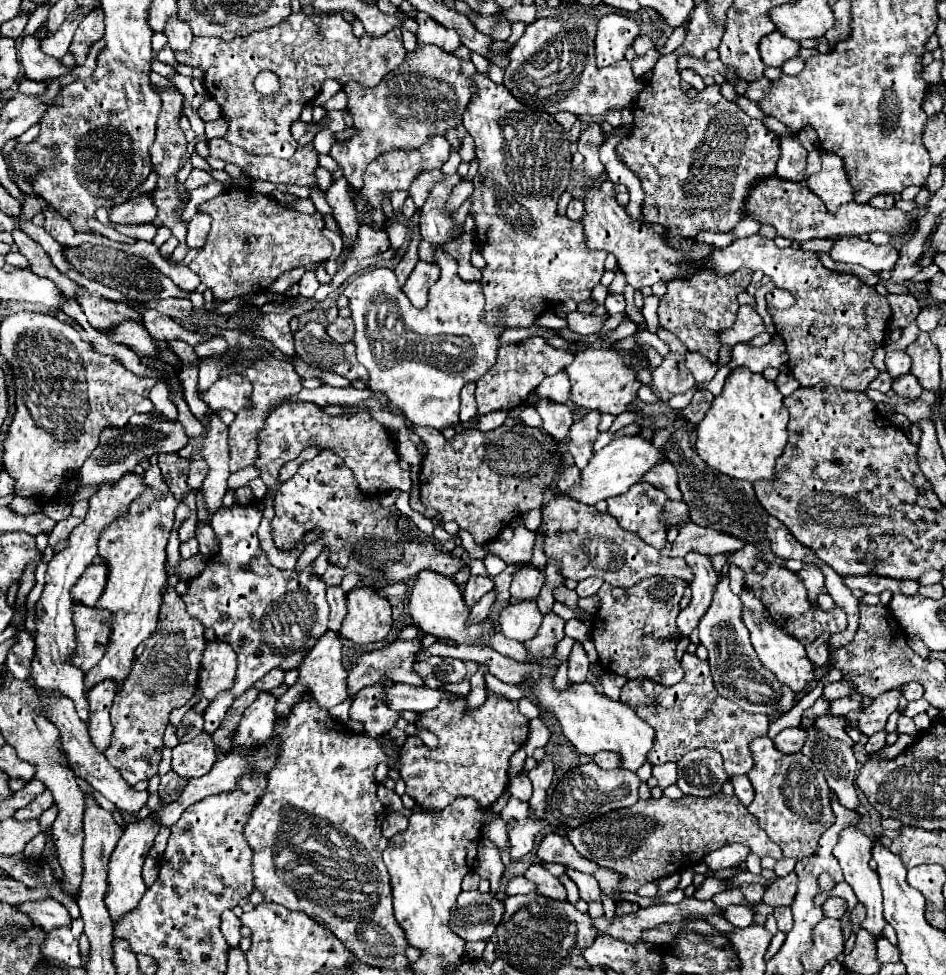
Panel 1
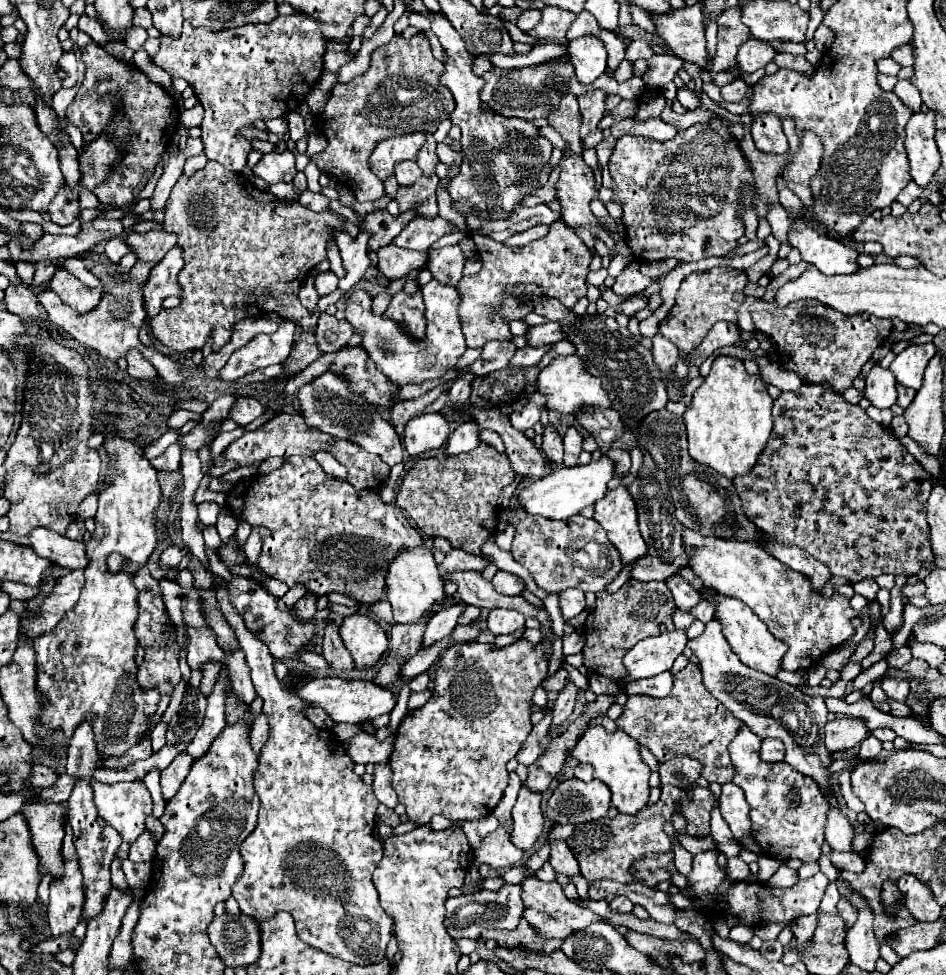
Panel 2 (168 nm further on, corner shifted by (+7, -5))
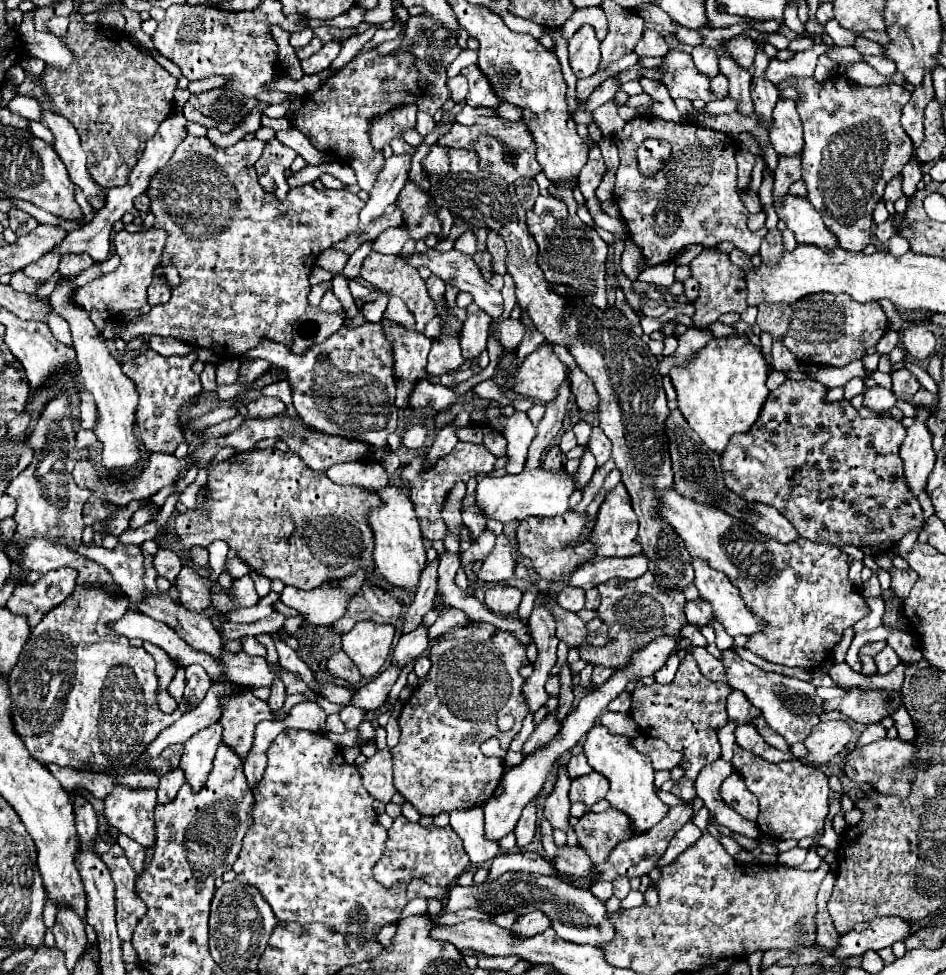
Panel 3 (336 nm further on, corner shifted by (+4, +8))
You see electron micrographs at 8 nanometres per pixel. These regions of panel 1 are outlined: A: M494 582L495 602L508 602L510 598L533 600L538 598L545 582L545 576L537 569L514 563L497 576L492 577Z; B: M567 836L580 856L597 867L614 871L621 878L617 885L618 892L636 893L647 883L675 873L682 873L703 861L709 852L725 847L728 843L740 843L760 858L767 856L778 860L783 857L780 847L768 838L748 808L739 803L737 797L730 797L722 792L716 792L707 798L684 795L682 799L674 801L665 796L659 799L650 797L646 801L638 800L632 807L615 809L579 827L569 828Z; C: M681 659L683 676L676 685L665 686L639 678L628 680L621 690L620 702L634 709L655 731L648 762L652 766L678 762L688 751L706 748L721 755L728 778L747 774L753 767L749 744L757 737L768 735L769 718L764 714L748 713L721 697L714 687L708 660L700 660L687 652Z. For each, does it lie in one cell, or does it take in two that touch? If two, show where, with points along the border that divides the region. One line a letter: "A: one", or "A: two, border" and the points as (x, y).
A: two, border (524, 566), (511, 576), (509, 585), (511, 596)
B: one
C: one

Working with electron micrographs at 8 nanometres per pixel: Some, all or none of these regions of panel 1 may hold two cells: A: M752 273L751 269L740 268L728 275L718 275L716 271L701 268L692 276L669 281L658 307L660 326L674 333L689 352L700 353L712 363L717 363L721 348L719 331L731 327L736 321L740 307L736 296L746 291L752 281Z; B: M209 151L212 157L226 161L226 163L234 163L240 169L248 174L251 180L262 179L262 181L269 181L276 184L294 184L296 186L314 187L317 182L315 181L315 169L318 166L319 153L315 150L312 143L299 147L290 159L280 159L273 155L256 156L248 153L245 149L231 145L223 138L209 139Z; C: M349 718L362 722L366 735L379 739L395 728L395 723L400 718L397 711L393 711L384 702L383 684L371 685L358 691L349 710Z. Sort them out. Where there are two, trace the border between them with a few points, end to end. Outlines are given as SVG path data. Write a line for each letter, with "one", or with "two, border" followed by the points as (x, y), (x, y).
A: one
B: one
C: one

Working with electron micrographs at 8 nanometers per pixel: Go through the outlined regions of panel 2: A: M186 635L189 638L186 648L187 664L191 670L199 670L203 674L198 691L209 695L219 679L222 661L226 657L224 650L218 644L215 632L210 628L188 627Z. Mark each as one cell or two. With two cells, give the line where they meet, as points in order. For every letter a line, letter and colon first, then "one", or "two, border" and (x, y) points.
A: two, border (221, 662), (211, 660), (203, 666), (203, 672)

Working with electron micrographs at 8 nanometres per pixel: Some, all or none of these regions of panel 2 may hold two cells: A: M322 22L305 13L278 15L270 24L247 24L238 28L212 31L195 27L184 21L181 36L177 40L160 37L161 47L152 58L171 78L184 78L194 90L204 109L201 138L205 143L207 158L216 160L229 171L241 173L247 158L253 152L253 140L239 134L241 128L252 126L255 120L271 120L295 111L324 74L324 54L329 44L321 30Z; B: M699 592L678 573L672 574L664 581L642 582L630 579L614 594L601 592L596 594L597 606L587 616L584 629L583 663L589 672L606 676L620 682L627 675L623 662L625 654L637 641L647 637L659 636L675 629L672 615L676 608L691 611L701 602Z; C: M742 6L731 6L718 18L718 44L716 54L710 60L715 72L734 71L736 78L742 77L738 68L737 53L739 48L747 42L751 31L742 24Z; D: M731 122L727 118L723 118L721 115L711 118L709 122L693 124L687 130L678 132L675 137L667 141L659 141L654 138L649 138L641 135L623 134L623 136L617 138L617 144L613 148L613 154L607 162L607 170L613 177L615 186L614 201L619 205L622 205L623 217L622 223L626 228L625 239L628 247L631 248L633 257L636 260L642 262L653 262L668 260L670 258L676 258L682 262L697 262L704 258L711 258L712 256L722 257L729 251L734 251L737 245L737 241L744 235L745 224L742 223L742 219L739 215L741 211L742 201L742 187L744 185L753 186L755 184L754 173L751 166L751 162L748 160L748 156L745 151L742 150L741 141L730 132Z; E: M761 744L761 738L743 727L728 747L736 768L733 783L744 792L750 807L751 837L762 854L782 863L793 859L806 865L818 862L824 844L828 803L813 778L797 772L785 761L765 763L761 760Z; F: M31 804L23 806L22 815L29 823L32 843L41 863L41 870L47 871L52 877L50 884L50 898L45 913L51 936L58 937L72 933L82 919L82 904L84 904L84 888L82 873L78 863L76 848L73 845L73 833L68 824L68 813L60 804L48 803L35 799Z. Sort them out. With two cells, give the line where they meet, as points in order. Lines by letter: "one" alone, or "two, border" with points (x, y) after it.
A: one
B: two, border (664, 580), (671, 594), (676, 607)
C: one
D: one
E: one
F: two, border (66, 811), (63, 814), (64, 835), (60, 847), (62, 874), (52, 878)

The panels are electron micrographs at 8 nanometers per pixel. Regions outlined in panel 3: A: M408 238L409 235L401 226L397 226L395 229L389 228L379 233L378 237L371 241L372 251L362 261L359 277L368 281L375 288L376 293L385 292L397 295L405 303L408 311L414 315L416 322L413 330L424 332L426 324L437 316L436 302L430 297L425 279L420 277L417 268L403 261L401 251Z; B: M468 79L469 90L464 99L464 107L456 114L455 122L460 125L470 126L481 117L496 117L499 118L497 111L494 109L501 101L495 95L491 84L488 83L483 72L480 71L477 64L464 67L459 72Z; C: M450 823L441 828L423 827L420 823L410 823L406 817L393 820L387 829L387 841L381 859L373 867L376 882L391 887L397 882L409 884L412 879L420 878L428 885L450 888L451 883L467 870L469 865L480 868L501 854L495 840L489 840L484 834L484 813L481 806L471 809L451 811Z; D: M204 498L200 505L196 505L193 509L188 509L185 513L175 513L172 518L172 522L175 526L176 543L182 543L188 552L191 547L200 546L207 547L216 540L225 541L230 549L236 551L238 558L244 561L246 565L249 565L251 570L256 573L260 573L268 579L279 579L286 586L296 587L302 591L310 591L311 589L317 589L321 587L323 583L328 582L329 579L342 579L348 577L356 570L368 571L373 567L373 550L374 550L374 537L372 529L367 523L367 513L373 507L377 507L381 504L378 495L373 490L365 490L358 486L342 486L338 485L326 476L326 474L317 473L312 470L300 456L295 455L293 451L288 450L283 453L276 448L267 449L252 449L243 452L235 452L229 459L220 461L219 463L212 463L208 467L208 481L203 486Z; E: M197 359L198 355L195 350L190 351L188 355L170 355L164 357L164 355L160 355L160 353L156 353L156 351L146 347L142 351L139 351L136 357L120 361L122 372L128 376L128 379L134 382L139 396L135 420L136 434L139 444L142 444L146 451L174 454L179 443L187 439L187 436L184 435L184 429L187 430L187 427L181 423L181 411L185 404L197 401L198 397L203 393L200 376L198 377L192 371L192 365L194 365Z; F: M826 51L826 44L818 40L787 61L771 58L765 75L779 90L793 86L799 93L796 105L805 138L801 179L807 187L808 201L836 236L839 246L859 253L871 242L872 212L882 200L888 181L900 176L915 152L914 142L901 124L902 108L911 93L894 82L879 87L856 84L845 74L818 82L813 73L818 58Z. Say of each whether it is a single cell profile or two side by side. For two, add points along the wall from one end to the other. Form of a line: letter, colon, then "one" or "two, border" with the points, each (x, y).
A: two, border (372, 251), (375, 250), (381, 254), (400, 256)
B: two, border (466, 105), (480, 107), (493, 108)
C: two, border (448, 826), (459, 836), (471, 864)
D: one
E: one
F: two, border (812, 77), (789, 79), (777, 86)

